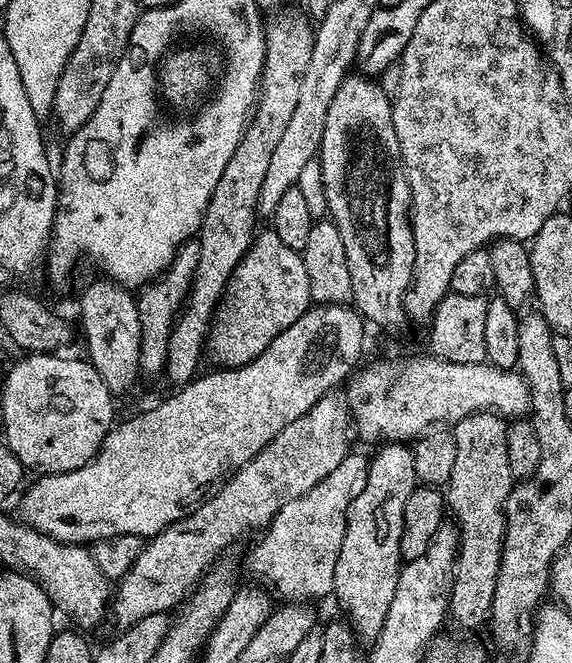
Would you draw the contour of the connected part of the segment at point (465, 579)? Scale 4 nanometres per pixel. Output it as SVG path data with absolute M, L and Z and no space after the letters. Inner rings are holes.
M475 412L455 421L450 431L458 458L454 458L454 470L450 470L446 485L446 508L460 537L460 549L456 551L452 590L448 593L448 616L460 628L476 628L483 620L485 623L492 610L504 545L504 503L514 486L514 477L510 462L506 462L505 417Z

